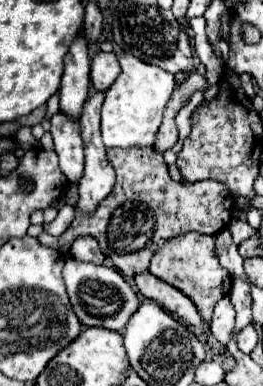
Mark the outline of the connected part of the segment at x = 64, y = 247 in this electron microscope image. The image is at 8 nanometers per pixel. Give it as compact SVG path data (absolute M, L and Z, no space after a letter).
M111 148L107 150L107 158L117 170L117 184L111 194L99 204L99 208L95 208L95 212L77 212L73 224L61 236L54 237L43 231L37 237L42 245L65 254L79 236L93 236L103 254L113 260L115 268L123 276L135 276L149 268L151 256L169 238L191 230L201 234L219 234L233 218L235 198L227 184L217 180L195 184L173 182L163 154L155 148Z

